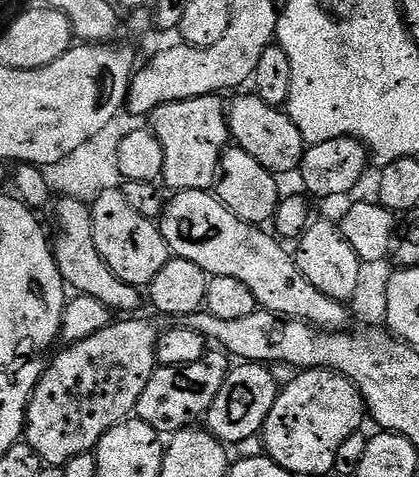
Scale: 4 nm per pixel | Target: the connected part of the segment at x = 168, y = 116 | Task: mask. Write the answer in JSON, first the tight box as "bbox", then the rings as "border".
{"bbox":[148,95,231,193],"border":[[[215,95],[212,97],[197,97],[187,101],[176,103],[164,103],[156,107],[156,111],[148,114],[148,128],[151,133],[160,139],[160,147],[164,147],[164,171],[160,178],[161,184],[167,185],[174,193],[184,191],[210,191],[215,188],[218,180],[218,164],[222,158],[222,152],[231,144],[230,122],[228,120],[228,109],[223,98]]]}

